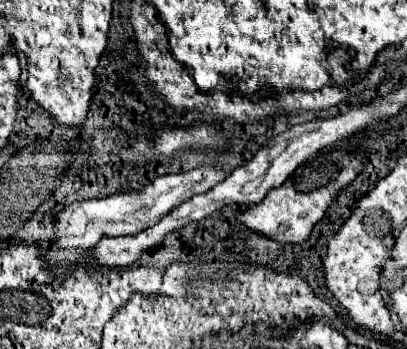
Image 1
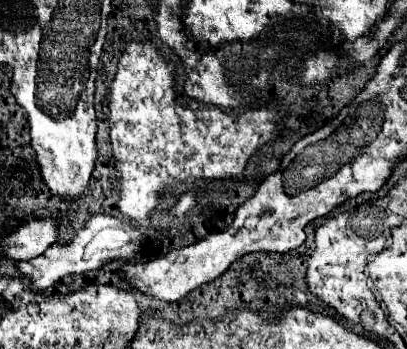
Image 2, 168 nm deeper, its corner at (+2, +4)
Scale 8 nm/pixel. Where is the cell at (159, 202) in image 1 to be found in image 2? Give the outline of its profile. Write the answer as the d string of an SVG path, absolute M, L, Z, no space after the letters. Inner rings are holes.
M61 213L27 221L21 225L15 233L5 237L3 241L3 255L15 259L15 261L27 261L33 257L39 257L45 249L49 249L61 229Z

